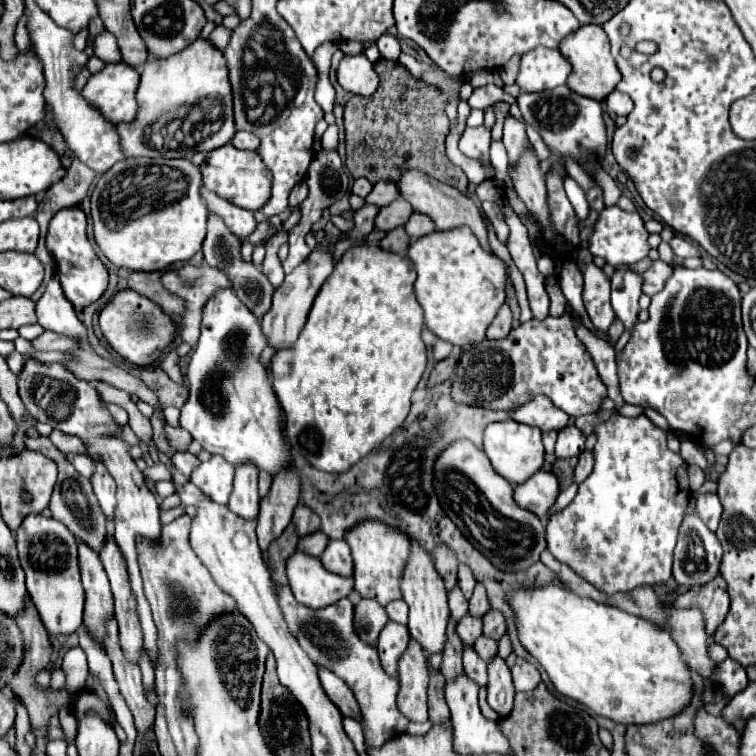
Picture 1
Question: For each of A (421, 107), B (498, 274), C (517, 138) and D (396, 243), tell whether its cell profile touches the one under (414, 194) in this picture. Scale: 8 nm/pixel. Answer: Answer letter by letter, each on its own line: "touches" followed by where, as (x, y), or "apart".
A: touches (431, 176)
B: touches (470, 230)
C: apart
D: apart

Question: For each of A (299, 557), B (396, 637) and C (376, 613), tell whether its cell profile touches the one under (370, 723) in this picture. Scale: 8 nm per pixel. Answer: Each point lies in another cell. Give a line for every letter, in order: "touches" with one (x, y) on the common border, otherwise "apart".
A: touches (308, 605)
B: touches (382, 665)
C: touches (357, 632)

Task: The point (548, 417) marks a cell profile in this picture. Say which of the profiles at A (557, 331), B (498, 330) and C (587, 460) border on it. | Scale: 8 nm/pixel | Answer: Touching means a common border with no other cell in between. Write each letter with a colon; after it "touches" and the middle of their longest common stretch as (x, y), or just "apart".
A: touches (550, 402)
B: apart
C: apart

